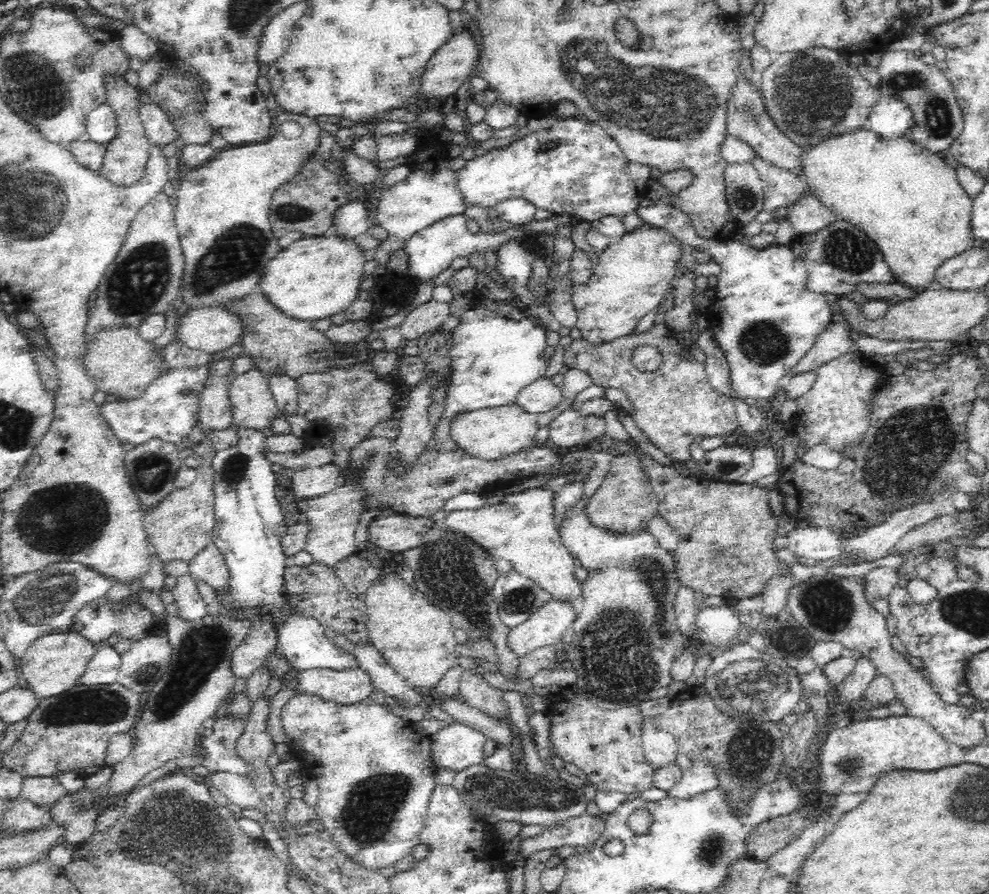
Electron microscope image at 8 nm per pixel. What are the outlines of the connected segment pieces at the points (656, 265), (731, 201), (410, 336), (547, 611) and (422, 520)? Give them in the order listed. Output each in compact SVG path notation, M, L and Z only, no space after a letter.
M644 224L636 232L628 232L616 243L611 243L599 254L598 264L586 284L573 287L572 302L578 315L576 328L588 345L602 346L630 336L636 330L640 318L664 302L664 293L676 281L678 260L682 258L682 244L663 228Z
M727 164L726 166L726 200L730 207L730 213L737 218L742 225L755 220L755 216L763 210L763 182L759 172L753 164Z
M431 298L414 308L399 325L403 340L417 340L427 332L436 331L450 316L449 303Z
M551 596L543 605L542 608L530 614L528 620L512 628L508 634L508 645L520 656L525 656L537 648L552 645L562 639L566 628L577 618L578 605L570 599L558 600Z
M378 513L368 525L368 540L388 552L403 553L421 543L421 538L437 524L431 517L414 517L402 514Z

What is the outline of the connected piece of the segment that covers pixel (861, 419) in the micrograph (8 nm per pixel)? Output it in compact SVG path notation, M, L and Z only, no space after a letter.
M854 349L817 369L817 378L811 390L796 400L798 410L790 419L790 430L798 437L803 450L823 446L839 454L837 473L855 472L857 465L852 450L864 440L872 426L870 414L875 410L873 403L891 378L884 366Z

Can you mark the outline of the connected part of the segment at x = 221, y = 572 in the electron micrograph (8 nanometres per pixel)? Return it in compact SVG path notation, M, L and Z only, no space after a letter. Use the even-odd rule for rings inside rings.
M212 542L189 560L189 572L219 592L227 590L227 566L222 554Z

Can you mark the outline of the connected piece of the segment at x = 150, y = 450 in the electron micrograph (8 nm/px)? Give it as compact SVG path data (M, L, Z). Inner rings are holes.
M156 439L136 445L130 452L127 452L125 466L129 471L129 482L138 495L139 503L144 513L152 510L168 494L174 492L175 474L178 472L178 468L182 466L179 452L175 444L161 442Z

